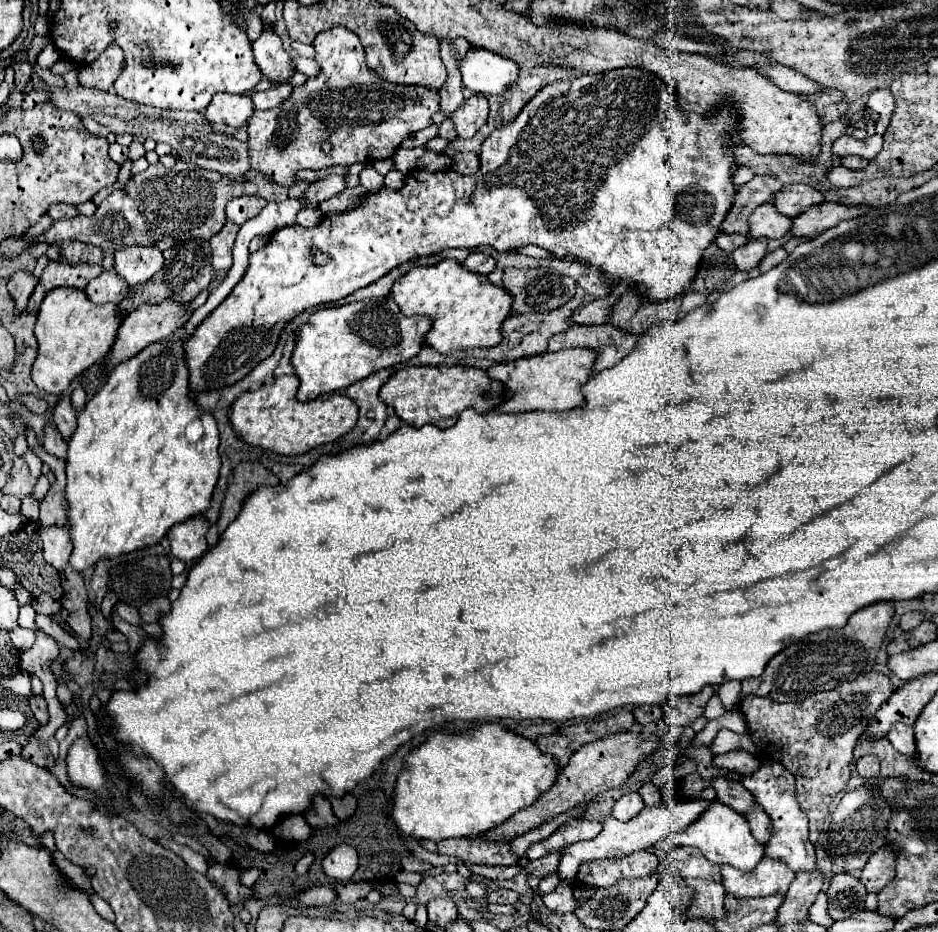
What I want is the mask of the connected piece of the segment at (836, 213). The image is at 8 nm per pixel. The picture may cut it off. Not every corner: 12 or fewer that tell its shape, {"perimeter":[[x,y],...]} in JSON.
{"perimeter":[[834,202],[810,206],[792,218],[790,234],[816,238],[842,220],[858,218],[866,206]]}

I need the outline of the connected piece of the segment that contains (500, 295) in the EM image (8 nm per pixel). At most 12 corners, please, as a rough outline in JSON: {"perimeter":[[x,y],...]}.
{"perimeter":[[456,260],[392,286],[440,354],[502,340],[510,294]]}

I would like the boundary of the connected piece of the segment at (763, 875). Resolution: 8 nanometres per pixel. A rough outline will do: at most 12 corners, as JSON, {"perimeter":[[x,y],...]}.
{"perimeter":[[762,858],[750,870],[722,866],[736,898],[786,894],[794,872]]}

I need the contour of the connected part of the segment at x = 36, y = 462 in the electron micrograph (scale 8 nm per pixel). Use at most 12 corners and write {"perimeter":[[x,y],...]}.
{"perimeter":[[28,449],[24,459],[31,474],[38,479],[42,474],[43,462]]}

